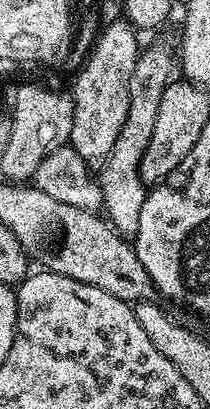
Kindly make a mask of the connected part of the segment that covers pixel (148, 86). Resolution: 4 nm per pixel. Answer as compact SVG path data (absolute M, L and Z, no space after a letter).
M151 44L140 51L133 74L129 78L129 114L125 114L125 126L113 142L106 160L101 165L97 179L103 191L103 207L106 219L112 228L124 238L134 237L137 222L141 222L141 206L145 202L149 188L144 184L139 167L141 158L153 138L153 125L157 122L157 109L161 106L161 94L171 85L173 73L173 52L163 44Z

